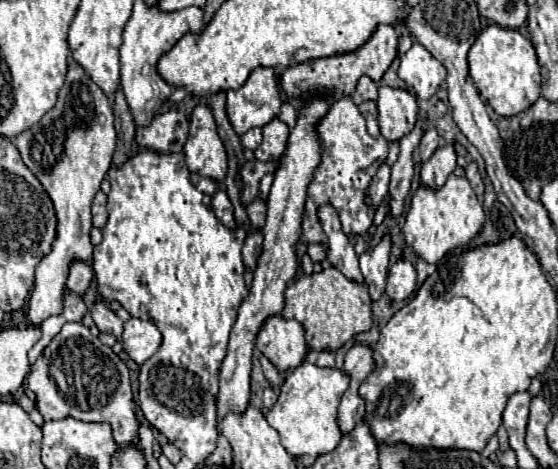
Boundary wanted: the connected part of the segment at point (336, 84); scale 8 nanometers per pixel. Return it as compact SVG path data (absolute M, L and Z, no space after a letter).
M380 25L374 35L354 53L346 53L346 55L336 55L336 57L324 57L324 59L316 59L316 61L308 61L308 63L300 63L300 65L292 65L288 67L282 75L280 75L280 85L284 89L284 93L290 99L326 99L328 103L334 103L340 97L350 97L356 91L356 83L362 75L368 75L372 81L380 81L384 71L390 67L390 63L396 57L396 47L398 47L398 35L396 29L390 25Z

